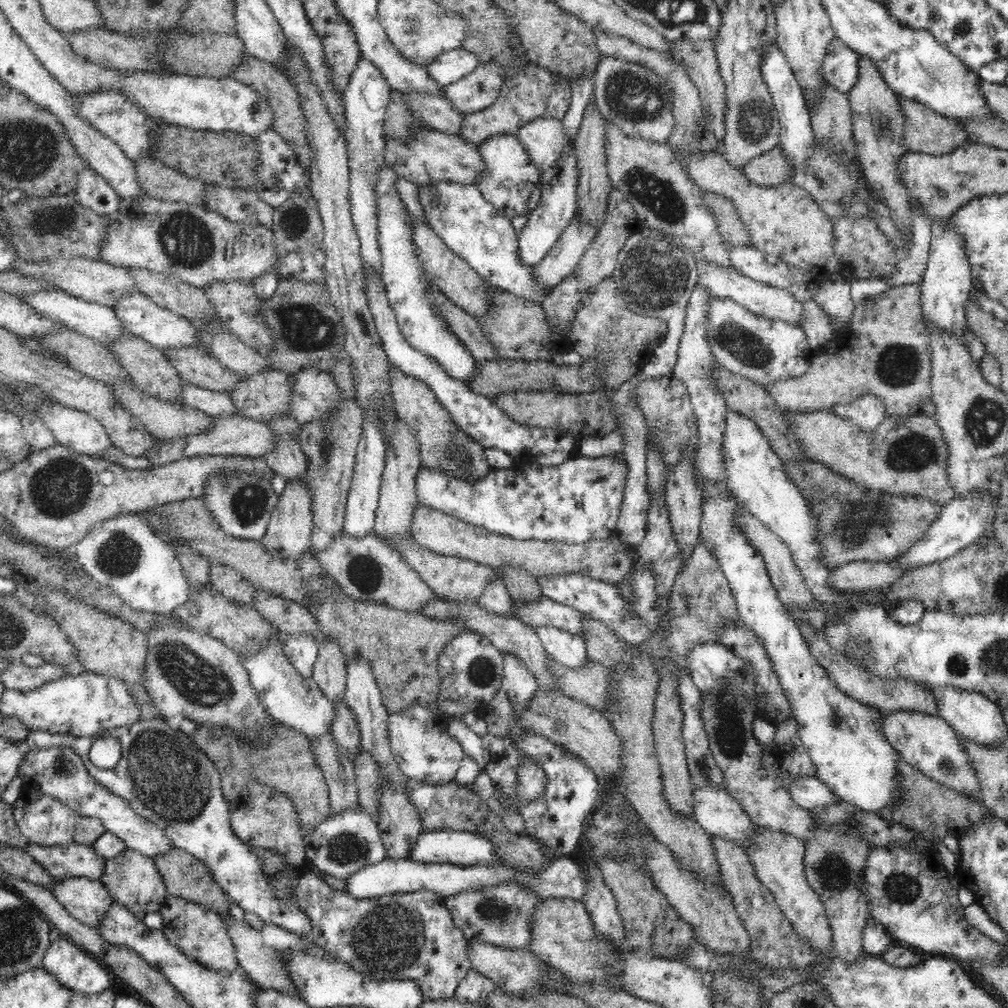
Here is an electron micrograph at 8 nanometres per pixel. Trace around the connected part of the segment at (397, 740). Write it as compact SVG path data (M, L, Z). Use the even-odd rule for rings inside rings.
M410 706L389 714L388 734L394 759L407 780L417 779L431 787L455 781L460 762L466 756L462 745L446 732L445 721L438 712Z

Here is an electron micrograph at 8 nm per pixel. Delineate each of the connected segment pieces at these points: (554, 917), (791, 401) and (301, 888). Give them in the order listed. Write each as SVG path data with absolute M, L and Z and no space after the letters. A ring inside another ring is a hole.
M570 898L546 899L532 916L530 950L551 967L558 969L571 984L601 984L622 990L622 981L614 971L618 953L610 949L609 941L595 931L584 902Z
M903 284L856 303L850 336L831 340L824 354L814 358L810 369L798 378L772 382L766 391L781 411L811 413L828 411L836 404L873 394L883 402L889 417L934 417L931 395L931 352L927 343L921 288Z
M307 867L297 876L293 897L311 920L311 942L328 956L376 980L413 979L423 990L425 1001L453 998L460 981L470 972L469 940L455 925L445 898L433 890L360 901L330 887Z

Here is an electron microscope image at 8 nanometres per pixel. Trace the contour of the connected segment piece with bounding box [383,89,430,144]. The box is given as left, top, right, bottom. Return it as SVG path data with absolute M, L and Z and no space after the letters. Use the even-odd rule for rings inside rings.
M394 89L385 112L384 136L389 136L389 138L399 140L404 144L410 144L414 136L429 129L429 126L422 122L418 115L408 107L404 93Z

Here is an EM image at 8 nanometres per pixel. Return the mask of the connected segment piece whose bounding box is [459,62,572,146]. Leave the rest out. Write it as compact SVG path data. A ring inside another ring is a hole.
M532 62L515 72L512 80L501 87L501 92L492 106L464 115L459 136L477 146L490 136L514 134L536 118L555 118L562 121L571 101L571 84L558 73Z

